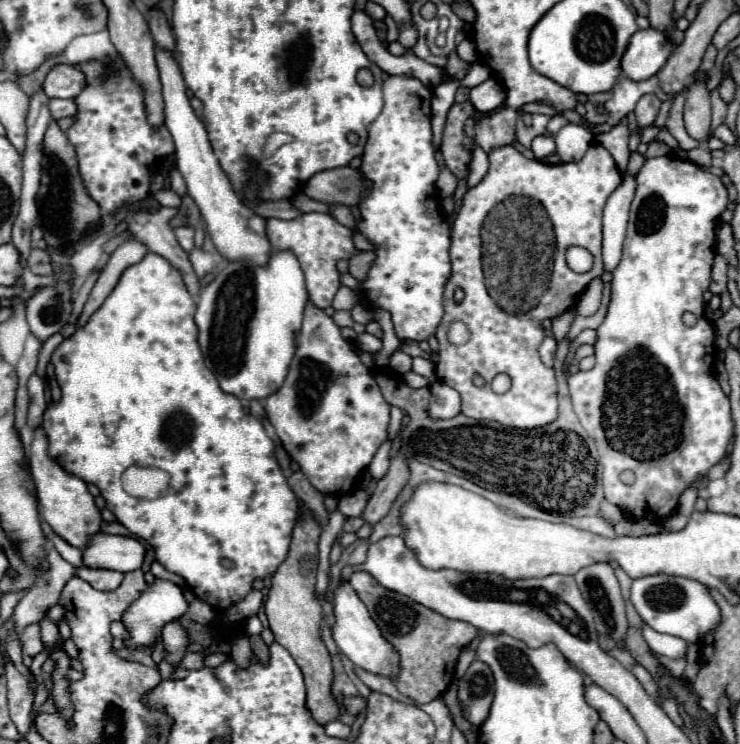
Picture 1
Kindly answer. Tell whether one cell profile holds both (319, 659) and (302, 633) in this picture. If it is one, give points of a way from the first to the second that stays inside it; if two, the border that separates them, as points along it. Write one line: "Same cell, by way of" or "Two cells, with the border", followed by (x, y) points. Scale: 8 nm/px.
Same cell, by way of (302, 650)

